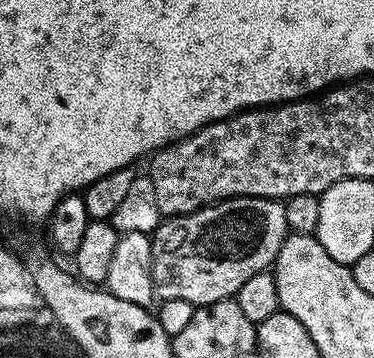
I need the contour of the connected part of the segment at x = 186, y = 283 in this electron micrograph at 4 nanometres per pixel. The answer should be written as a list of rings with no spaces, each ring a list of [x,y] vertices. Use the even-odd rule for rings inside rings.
[[[236,196],[219,200],[186,216],[162,219],[160,226],[151,233],[153,291],[161,300],[183,298],[183,302],[191,302],[194,306],[236,297],[239,286],[243,286],[247,278],[266,271],[276,261],[288,232],[284,203],[262,196]]]

